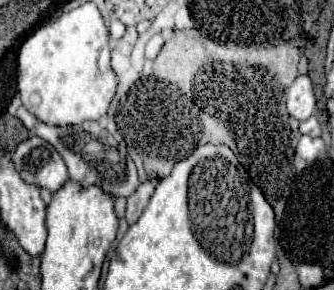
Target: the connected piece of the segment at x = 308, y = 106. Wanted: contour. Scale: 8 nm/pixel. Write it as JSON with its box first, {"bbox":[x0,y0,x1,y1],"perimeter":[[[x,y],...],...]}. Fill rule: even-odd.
{"bbox":[287,75,315,121],"perimeter":[[[297,75],[287,93],[287,111],[291,117],[305,121],[315,113],[315,93],[309,75]]]}

